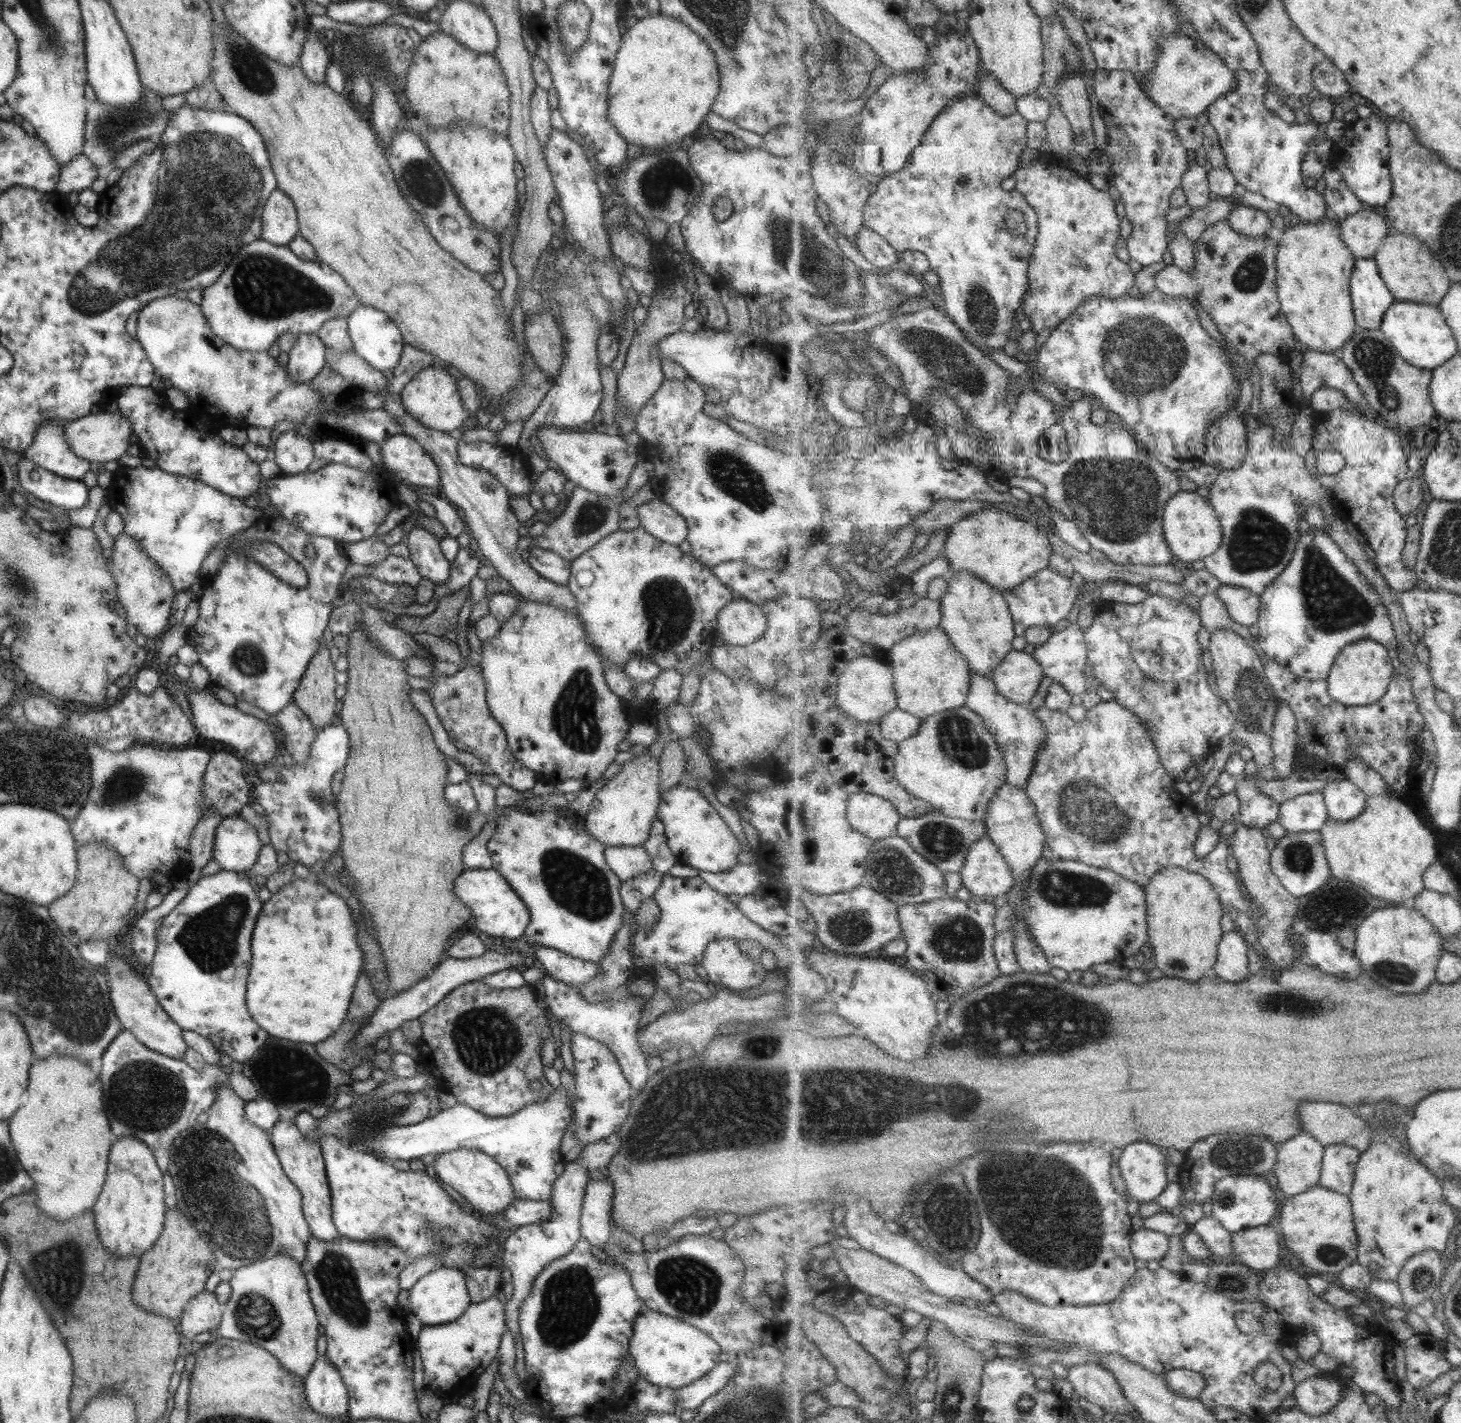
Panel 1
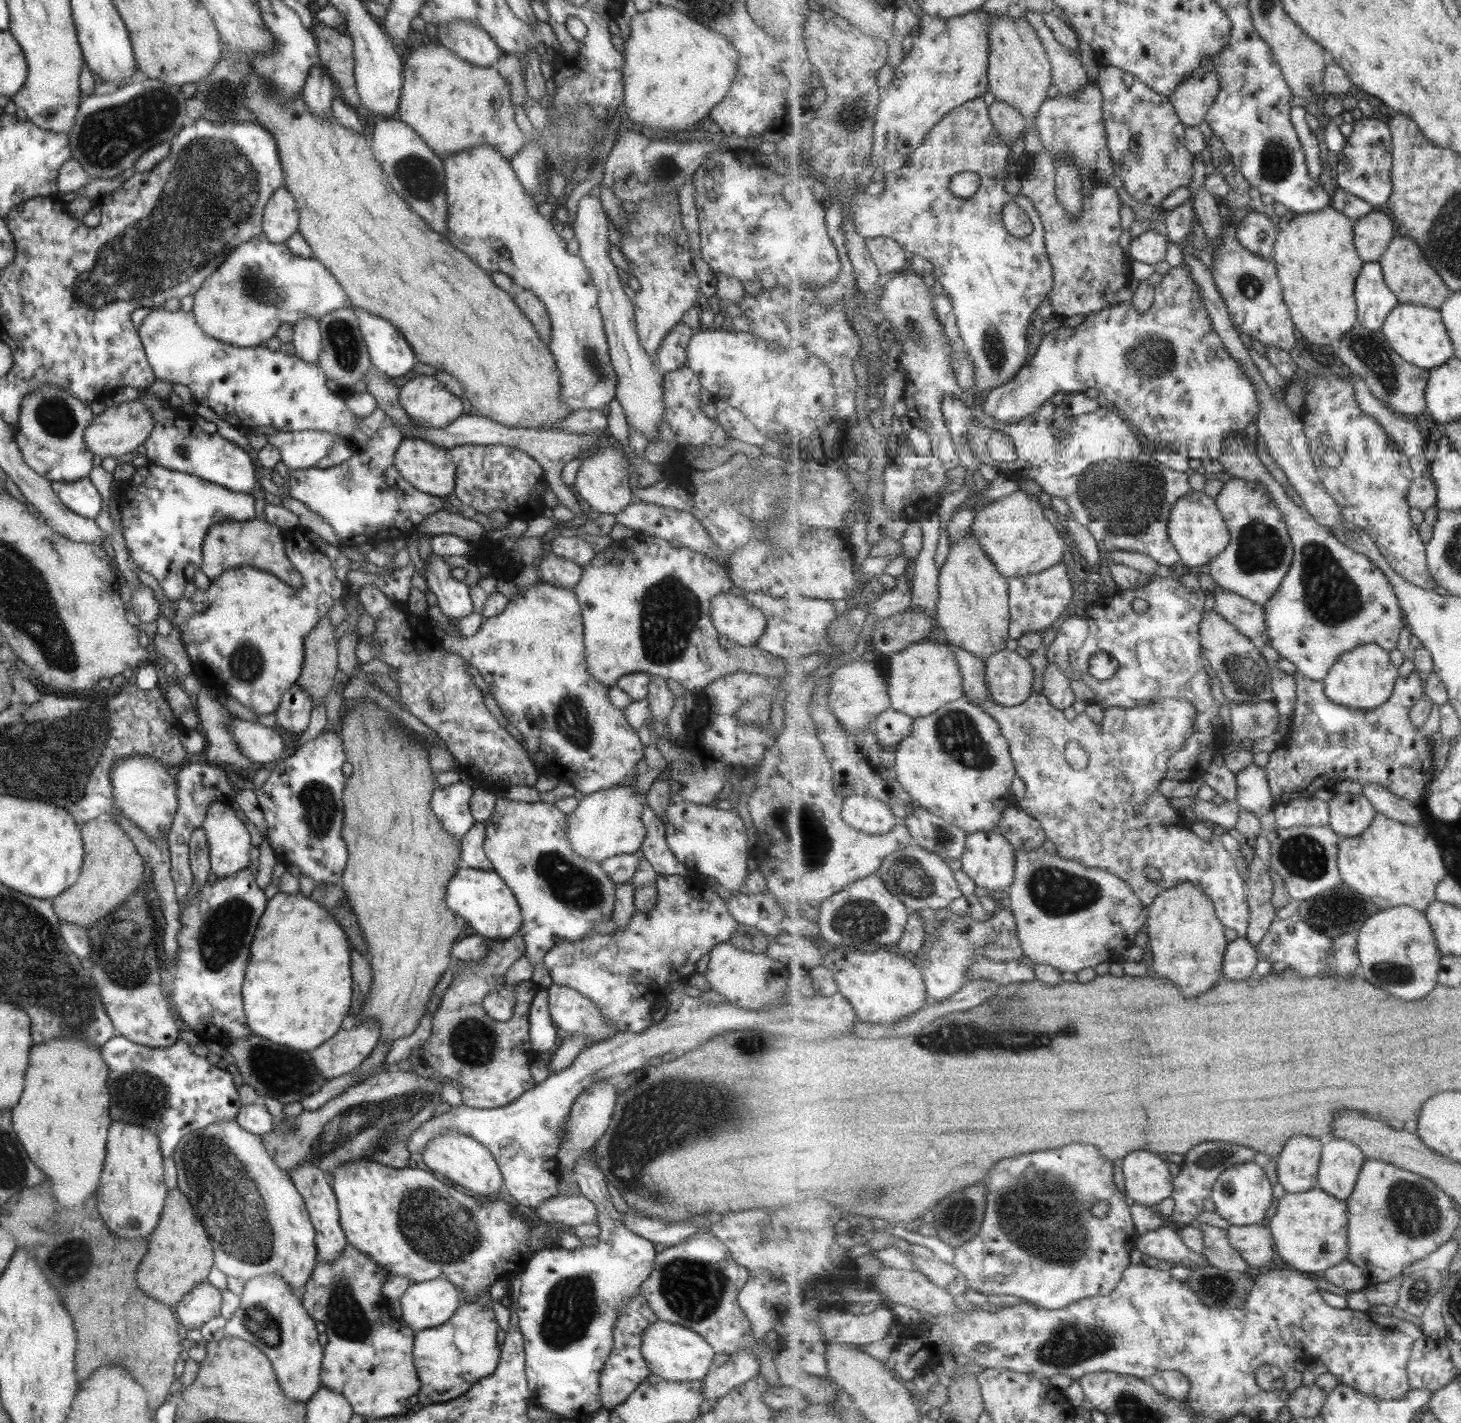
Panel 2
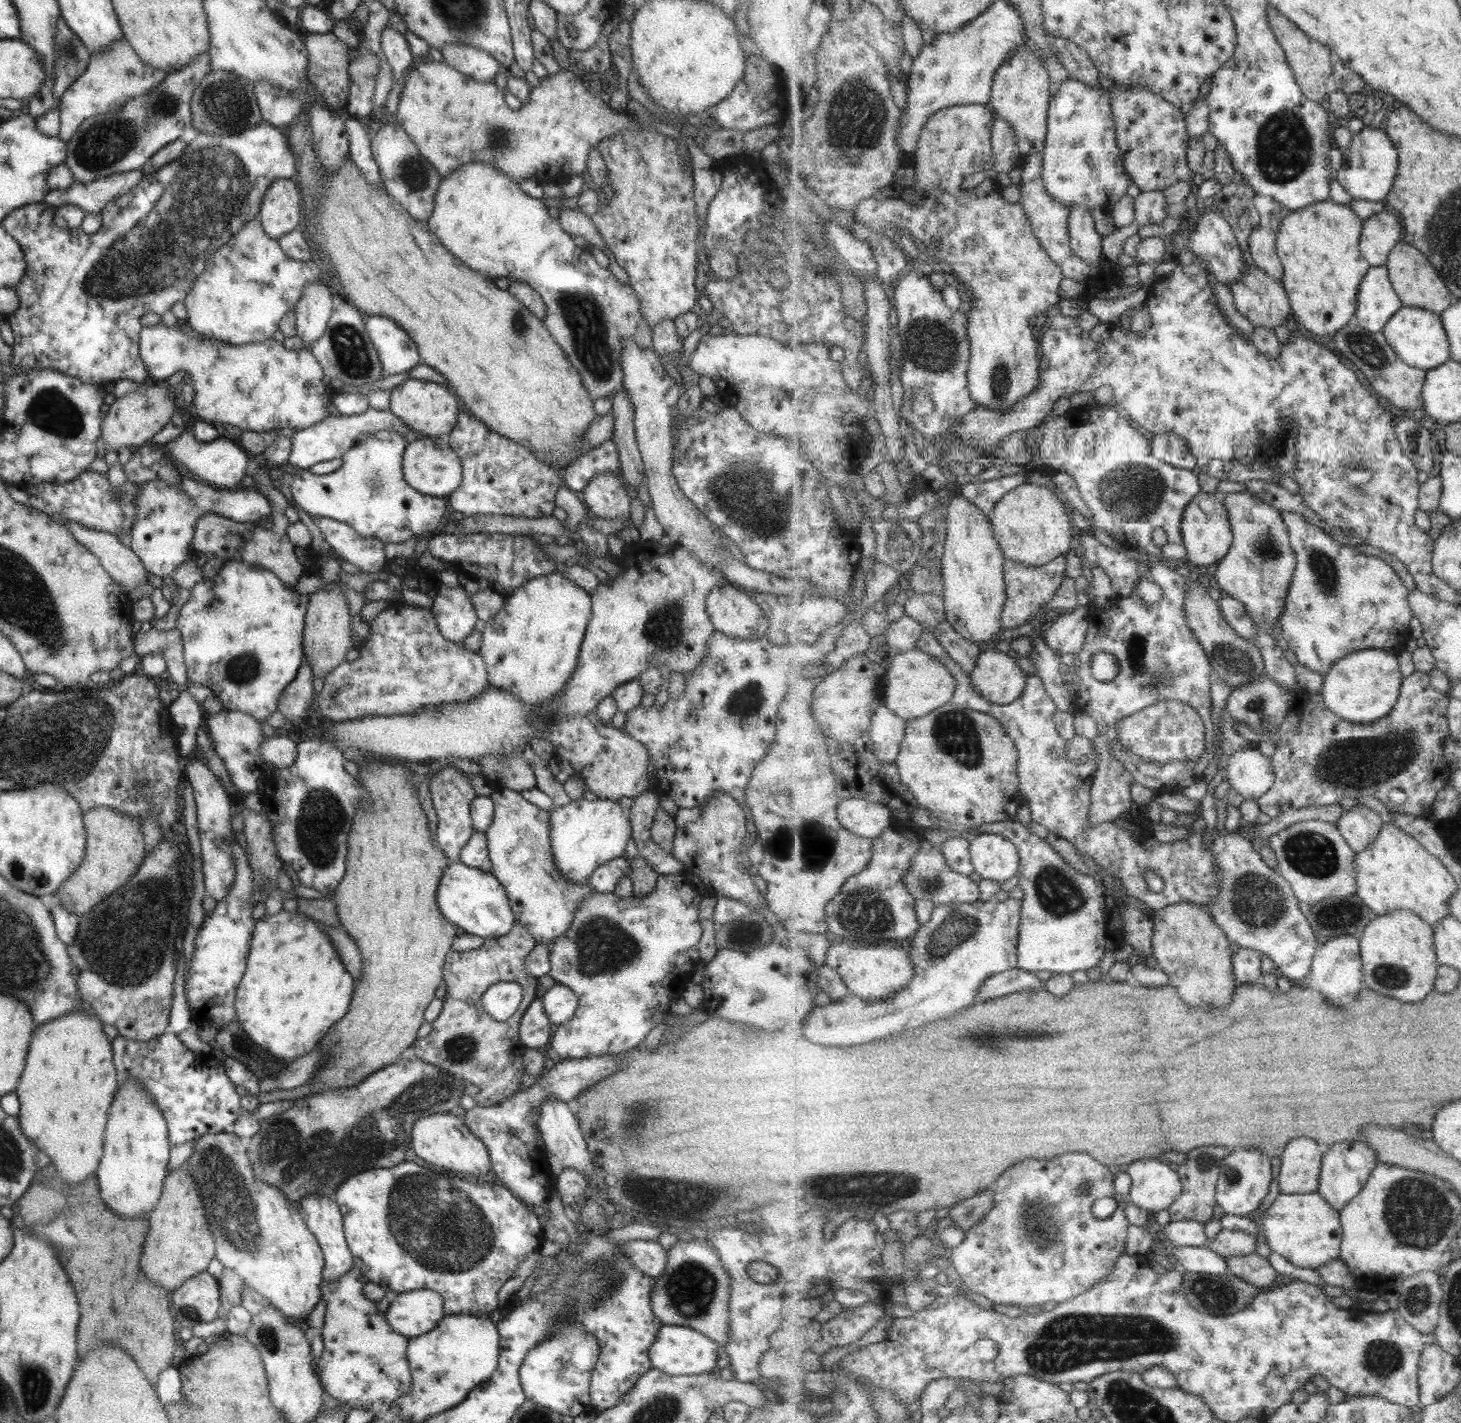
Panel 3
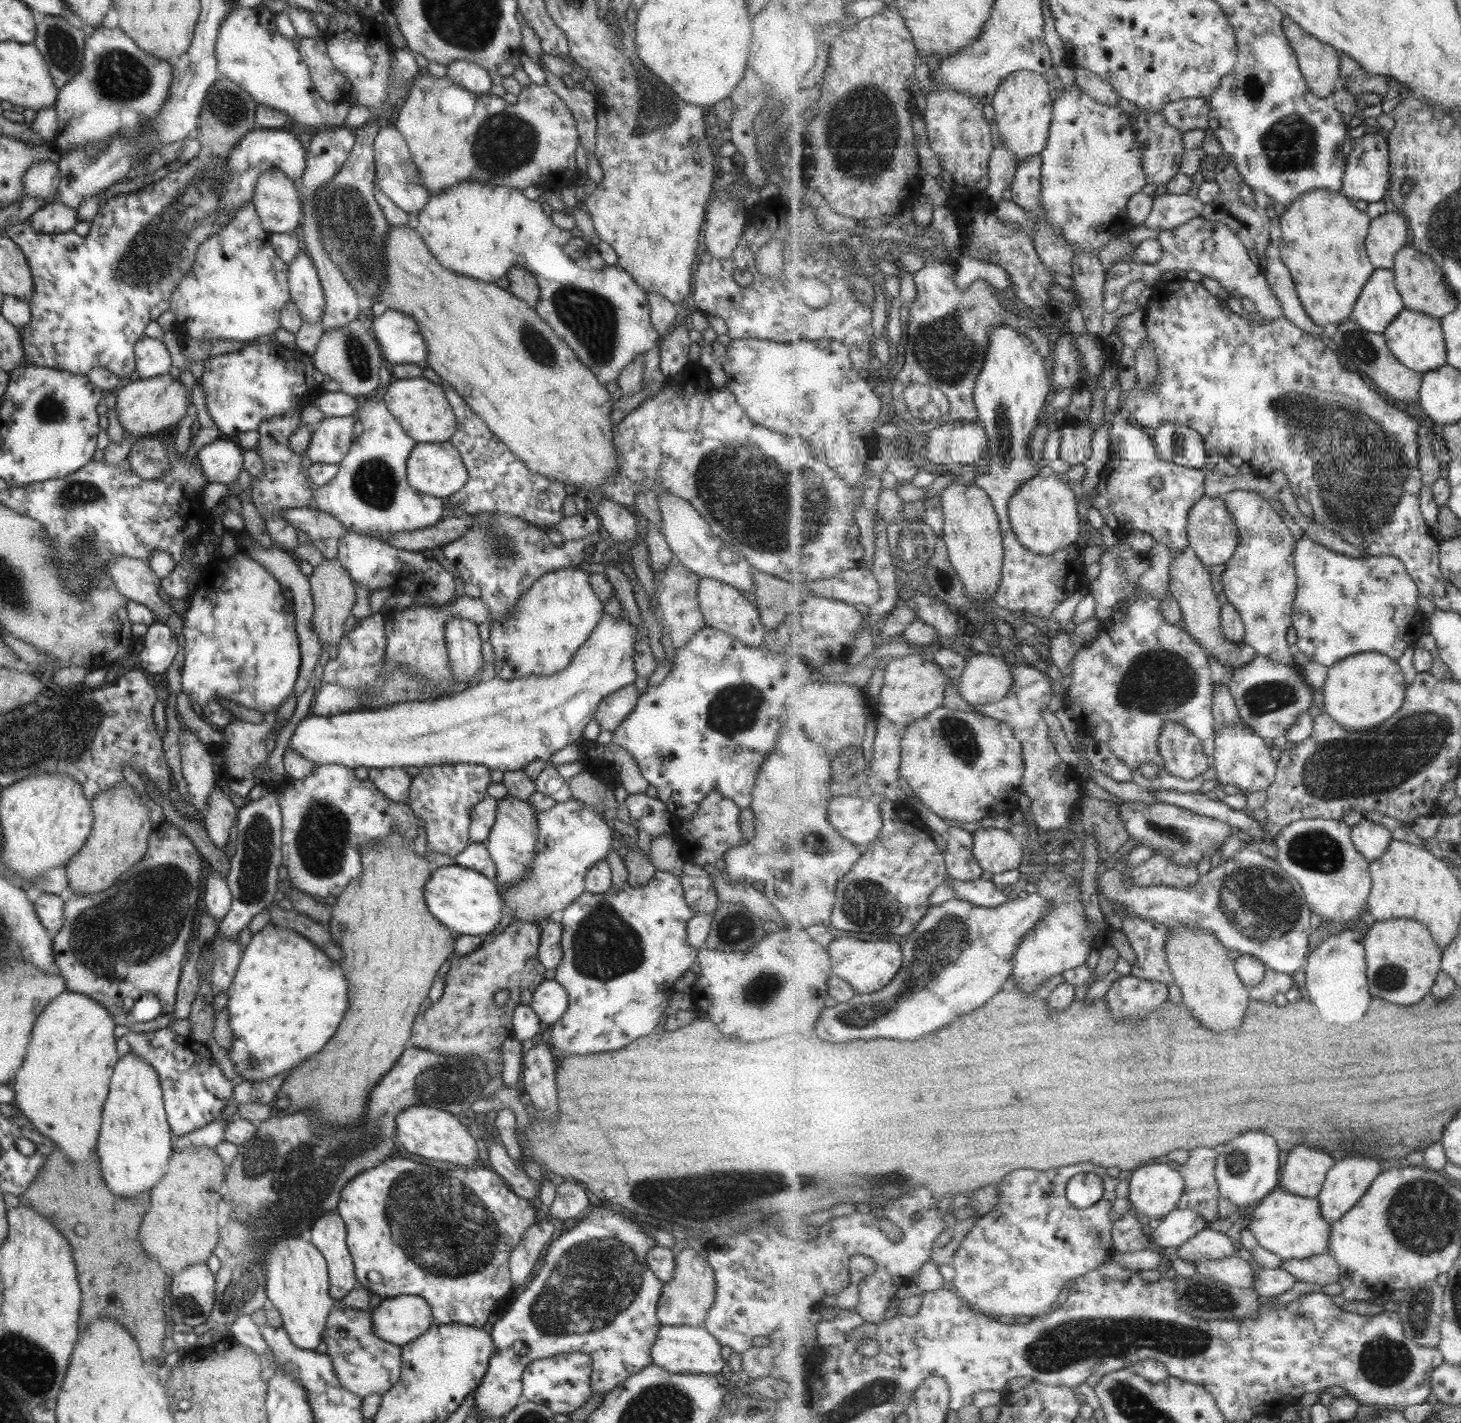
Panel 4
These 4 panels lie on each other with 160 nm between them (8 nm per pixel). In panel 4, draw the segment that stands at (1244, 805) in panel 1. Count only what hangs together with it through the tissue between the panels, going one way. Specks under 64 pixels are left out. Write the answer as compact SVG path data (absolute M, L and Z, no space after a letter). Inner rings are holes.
M1246 723L1226 724L1219 726L1216 735L1215 768L1217 781L1223 786L1233 785L1250 795L1253 792L1267 790L1275 781L1278 771L1278 761L1271 756L1270 746L1264 738L1255 733ZM1247 726L1247 727L1245 727Z

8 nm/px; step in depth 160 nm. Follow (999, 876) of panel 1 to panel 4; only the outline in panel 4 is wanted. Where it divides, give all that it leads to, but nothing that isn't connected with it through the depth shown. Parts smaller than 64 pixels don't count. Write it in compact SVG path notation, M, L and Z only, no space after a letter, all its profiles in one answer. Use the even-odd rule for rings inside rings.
M979 827L973 832L974 856L988 873L1002 874L1021 866L1025 851L1024 842L1010 834L1008 829Z

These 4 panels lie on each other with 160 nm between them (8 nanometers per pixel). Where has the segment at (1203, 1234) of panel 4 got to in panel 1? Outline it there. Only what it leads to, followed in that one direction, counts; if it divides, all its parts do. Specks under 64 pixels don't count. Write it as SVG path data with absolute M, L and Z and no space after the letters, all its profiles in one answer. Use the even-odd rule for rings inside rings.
M1257 1226L1232 1233L1235 1260L1243 1262L1258 1273L1264 1274L1279 1264L1282 1238L1278 1228Z

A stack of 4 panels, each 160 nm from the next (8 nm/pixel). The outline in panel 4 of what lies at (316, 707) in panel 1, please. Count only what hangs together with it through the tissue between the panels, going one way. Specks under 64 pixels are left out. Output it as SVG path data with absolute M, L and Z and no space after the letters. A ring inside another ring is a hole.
M326 559L312 568L312 573L308 576L308 583L312 594L311 626L313 633L322 644L324 653L331 654L345 634L348 625L347 616L349 616L349 611L355 602L354 586L350 576L337 560L329 561Z

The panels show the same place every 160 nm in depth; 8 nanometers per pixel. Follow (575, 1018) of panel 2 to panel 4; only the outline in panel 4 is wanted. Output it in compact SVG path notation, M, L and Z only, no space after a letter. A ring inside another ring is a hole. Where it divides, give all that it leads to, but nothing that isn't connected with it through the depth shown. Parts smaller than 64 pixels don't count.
M545 979L530 992L531 1010L541 1022L552 1025L565 1012L568 1005L568 994L557 982Z

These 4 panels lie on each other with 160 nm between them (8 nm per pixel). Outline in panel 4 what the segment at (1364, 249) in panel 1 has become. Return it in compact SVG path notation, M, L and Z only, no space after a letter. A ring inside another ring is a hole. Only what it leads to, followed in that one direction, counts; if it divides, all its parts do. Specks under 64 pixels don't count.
M1397 210L1396 214L1382 214L1372 220L1366 246L1377 269L1394 270L1396 254L1411 243L1409 230L1408 219Z

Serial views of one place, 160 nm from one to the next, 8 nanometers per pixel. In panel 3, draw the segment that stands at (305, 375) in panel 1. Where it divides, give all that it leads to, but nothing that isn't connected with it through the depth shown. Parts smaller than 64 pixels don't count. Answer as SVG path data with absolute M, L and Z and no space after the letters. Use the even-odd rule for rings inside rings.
M310 282L294 306L295 335L301 339L305 349L309 349L310 344L323 334L336 302L327 287L327 284Z

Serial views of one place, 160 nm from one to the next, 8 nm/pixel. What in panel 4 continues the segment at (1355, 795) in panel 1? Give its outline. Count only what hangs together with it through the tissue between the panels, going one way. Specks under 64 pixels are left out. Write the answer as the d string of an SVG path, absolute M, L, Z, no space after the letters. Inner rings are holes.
M1365 819L1352 827L1353 843L1370 863L1385 856L1392 845L1392 831L1380 823Z

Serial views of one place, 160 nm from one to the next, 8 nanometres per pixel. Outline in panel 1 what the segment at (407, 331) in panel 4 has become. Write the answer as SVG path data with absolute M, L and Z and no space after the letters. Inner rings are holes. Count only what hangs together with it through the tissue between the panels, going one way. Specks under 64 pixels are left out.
M360 304L349 316L346 316L346 329L352 342L354 354L363 359L373 369L386 374L397 366L404 342L394 321L385 313L376 308Z

